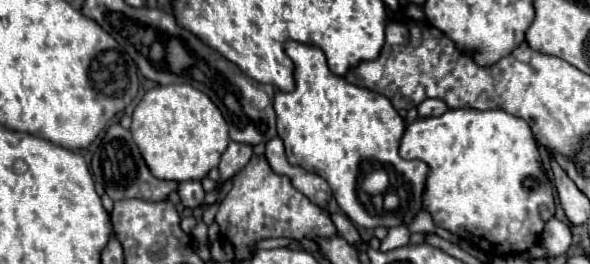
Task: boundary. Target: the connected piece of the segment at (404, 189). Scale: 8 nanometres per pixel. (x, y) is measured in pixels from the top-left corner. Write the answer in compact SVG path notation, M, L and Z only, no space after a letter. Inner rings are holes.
M288 40L284 52L294 62L296 88L292 92L278 90L274 96L274 110L278 118L278 136L286 146L288 160L322 176L338 206L354 224L364 228L408 226L422 210L428 166L420 160L412 162L398 156L398 144L404 134L404 120L400 114L386 96L332 74L318 46ZM374 170L384 170L390 176L390 184L382 194L370 194L364 188L366 176ZM388 192L400 196L400 204L394 210L386 210L384 206L384 196Z

